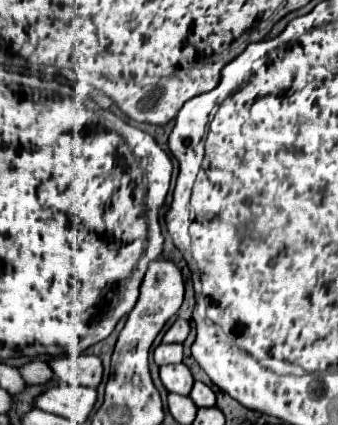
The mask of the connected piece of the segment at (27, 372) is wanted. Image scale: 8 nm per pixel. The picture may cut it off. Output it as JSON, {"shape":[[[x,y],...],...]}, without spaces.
{"shape":[[[32,359],[26,365],[22,365],[20,373],[28,385],[42,385],[52,377],[52,369],[48,367],[46,361],[40,361],[40,359]]]}

